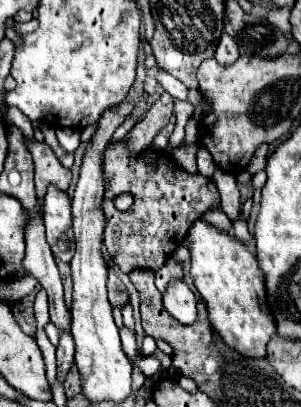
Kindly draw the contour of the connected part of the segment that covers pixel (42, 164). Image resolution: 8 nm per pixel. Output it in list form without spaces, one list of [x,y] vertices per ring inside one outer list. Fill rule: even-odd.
[[[24,136],[24,142],[26,142],[26,146],[32,154],[32,160],[34,160],[34,182],[38,188],[38,202],[42,208],[46,186],[54,184],[60,190],[68,190],[70,180],[72,180],[72,172],[58,162],[58,158],[54,156],[54,152],[48,144],[28,140],[26,136]]]

